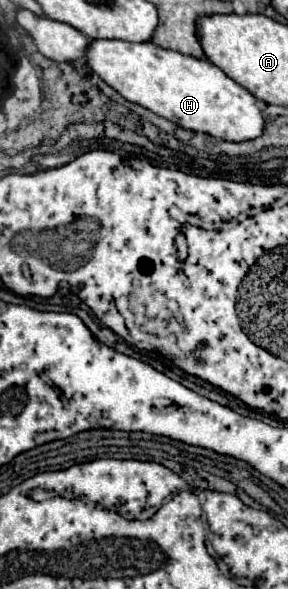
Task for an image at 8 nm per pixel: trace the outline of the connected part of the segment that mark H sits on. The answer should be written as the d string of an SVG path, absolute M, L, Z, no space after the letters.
M93 40L85 56L89 68L125 100L139 104L181 128L229 142L245 142L263 134L265 116L257 98L209 60L163 50L153 42L133 44L123 40Z

